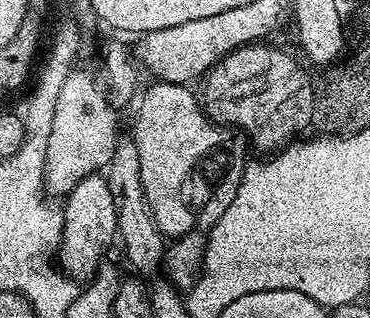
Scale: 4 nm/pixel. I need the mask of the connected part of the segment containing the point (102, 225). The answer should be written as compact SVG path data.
M103 173L91 174L78 184L63 199L64 223L58 265L73 280L91 280L97 268L109 257L108 249L117 241L114 196L110 196L110 184Z

